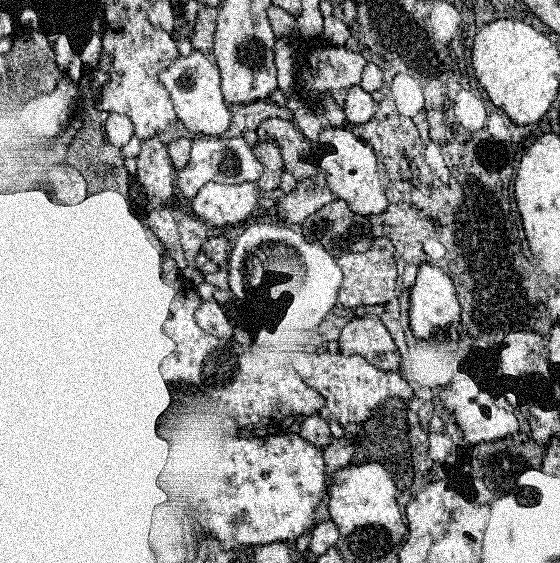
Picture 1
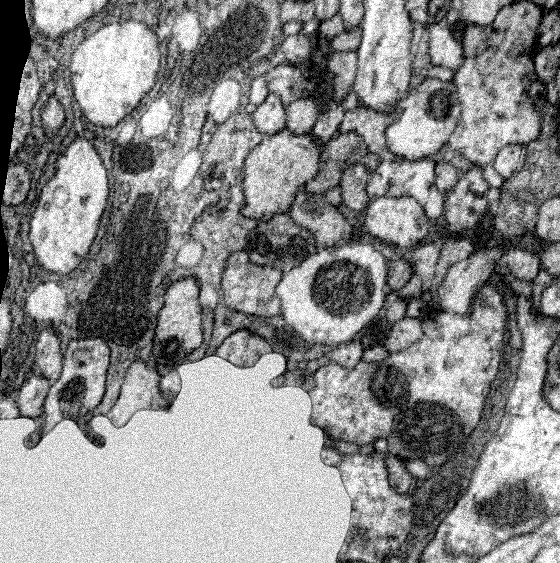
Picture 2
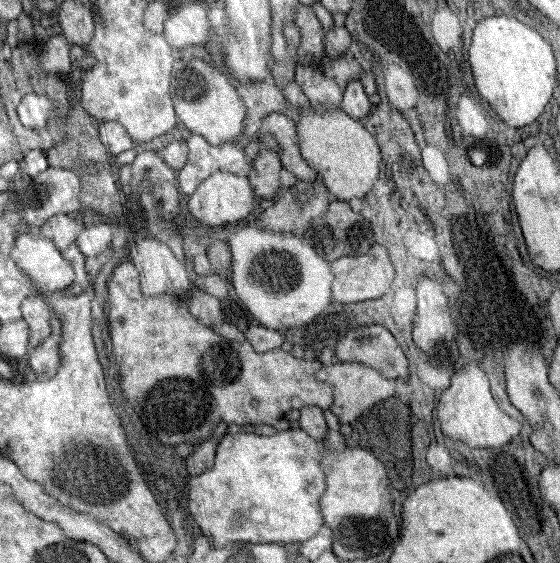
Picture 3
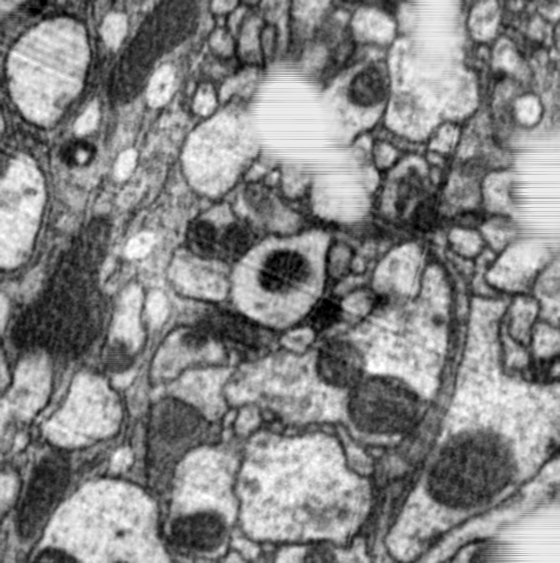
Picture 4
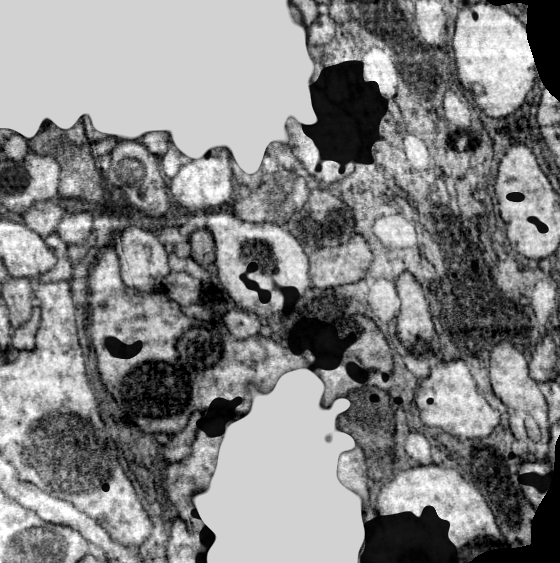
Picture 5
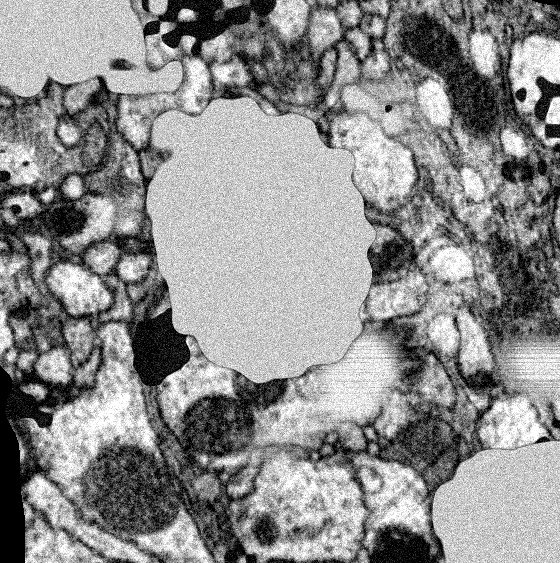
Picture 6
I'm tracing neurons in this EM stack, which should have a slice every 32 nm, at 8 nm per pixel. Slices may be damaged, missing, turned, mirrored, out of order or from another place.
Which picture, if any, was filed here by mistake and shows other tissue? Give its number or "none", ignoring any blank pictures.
none

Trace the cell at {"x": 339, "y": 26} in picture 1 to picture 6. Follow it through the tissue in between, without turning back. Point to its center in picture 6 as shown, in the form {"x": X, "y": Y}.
{"x": 376, "y": 68}

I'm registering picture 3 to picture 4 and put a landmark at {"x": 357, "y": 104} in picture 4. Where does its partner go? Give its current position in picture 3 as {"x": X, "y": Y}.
{"x": 202, "y": 104}

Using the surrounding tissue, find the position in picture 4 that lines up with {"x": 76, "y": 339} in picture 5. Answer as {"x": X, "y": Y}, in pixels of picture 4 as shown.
{"x": 464, "y": 355}

